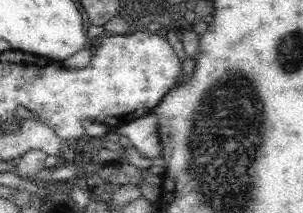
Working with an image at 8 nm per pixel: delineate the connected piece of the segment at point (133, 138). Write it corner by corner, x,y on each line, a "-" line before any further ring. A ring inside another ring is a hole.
153,113
133,119
132,122
110,130
113,133
119,133
121,137
129,138
131,146
134,146
145,157
161,155
161,142
157,134
157,117

